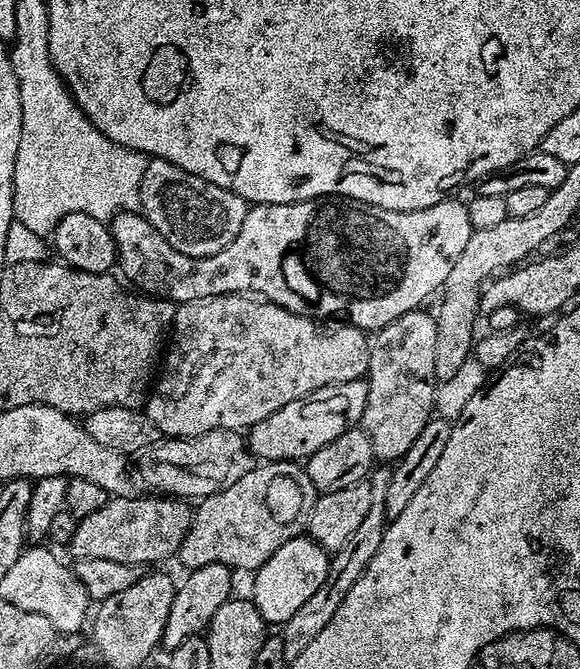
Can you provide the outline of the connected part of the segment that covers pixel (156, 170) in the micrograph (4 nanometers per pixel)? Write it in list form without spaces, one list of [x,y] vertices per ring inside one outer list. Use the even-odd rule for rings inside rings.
[[[155,158],[148,161],[147,174],[141,188],[141,203],[143,215],[156,227],[158,234],[162,234],[162,238],[166,238],[174,250],[182,250],[182,254],[187,256],[213,256],[230,247],[234,238],[238,238],[250,207],[248,201],[238,194],[214,182],[206,182],[206,178],[198,178],[198,174],[190,174],[182,170],[182,166],[174,166],[174,162]]]

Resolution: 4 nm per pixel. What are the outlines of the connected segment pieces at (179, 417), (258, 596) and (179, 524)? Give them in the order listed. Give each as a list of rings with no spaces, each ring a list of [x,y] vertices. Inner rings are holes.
[[[248,294],[243,296],[215,296],[212,300],[195,300],[193,304],[179,305],[175,309],[174,327],[170,332],[172,353],[168,356],[168,373],[161,380],[159,377],[155,381],[146,405],[146,413],[157,426],[161,437],[185,440],[202,434],[210,434],[216,430],[230,430],[231,432],[251,430],[258,422],[262,422],[262,418],[270,418],[270,414],[274,414],[274,410],[282,410],[282,406],[286,406],[303,396],[308,396],[311,392],[317,392],[331,384],[345,384],[346,382],[365,379],[368,375],[368,363],[372,361],[370,340],[368,344],[367,338],[364,337],[367,335],[361,329],[351,326],[336,326],[340,328],[334,329],[332,333],[323,332],[315,322],[317,323],[311,315],[299,316],[282,306],[269,304],[263,299],[253,298]]]
[[[307,535],[296,536],[278,546],[271,558],[261,568],[255,569],[250,599],[262,614],[265,625],[283,626],[322,587],[329,571],[329,553]]]
[[[137,494],[134,496],[117,496],[115,498],[110,498],[106,505],[102,506],[101,509],[96,510],[96,512],[90,514],[88,517],[79,519],[79,524],[77,526],[77,532],[73,536],[72,543],[70,545],[70,551],[76,555],[76,558],[83,558],[89,560],[90,558],[110,558],[110,562],[122,562],[123,564],[134,564],[137,566],[145,566],[144,564],[154,564],[150,566],[156,566],[159,560],[168,560],[177,555],[180,551],[184,539],[186,538],[188,531],[192,526],[192,515],[193,509],[187,508],[185,501],[180,498],[157,498],[155,495],[148,494],[148,497],[144,497],[143,494]]]

